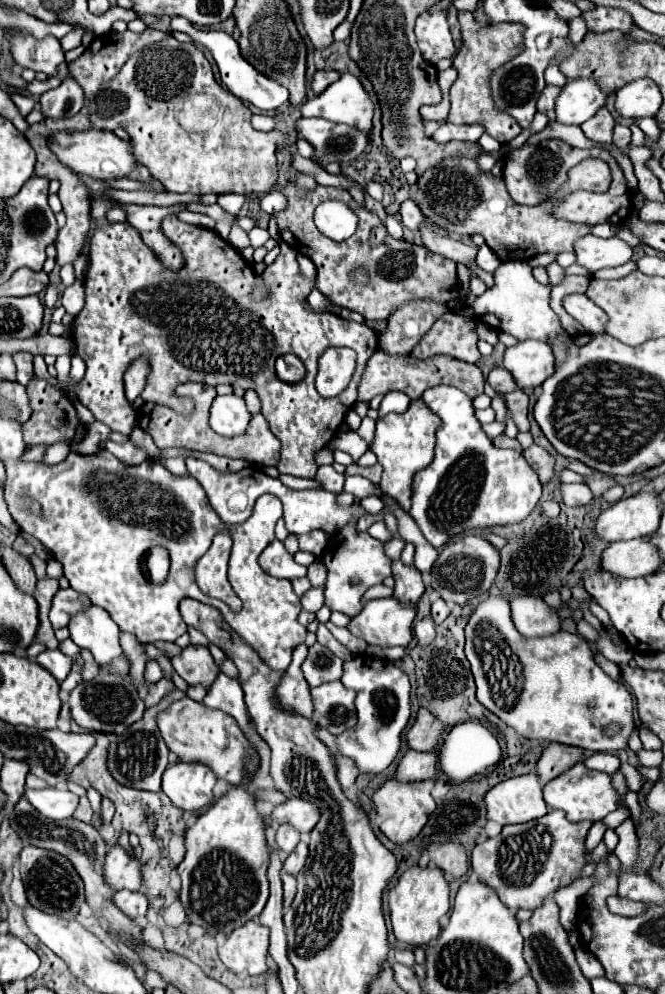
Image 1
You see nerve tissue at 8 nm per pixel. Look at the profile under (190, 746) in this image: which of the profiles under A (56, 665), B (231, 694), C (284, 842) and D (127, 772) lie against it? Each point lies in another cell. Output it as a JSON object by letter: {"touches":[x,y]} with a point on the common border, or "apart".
{"A":"apart","B":{"touches":[226,713]},"C":"apart","D":{"touches":[158,726]}}

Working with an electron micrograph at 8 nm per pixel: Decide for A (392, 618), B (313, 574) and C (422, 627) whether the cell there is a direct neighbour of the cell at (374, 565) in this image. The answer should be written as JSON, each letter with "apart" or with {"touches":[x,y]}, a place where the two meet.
{"A":{"touches":[358,613]},"B":{"touches":[326,570]},"C":"apart"}

